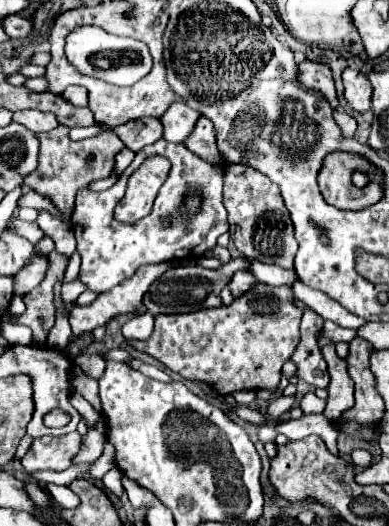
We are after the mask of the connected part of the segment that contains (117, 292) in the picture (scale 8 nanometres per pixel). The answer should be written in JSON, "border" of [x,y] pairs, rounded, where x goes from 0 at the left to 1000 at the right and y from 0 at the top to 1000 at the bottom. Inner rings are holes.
{"border":[[[429,496],[429,500],[404,500],[404,504],[373,504],[373,508],[357,508],[347,515],[342,527],[332,527],[326,534],[311,534],[306,542],[296,542],[290,549],[280,549],[275,557],[260,557],[234,580],[203,580],[203,576],[188,576],[183,591],[177,591],[175,606],[188,629],[183,648],[198,644],[213,629],[239,629],[244,622],[260,622],[270,618],[275,610],[285,610],[290,603],[301,599],[316,599],[316,595],[373,595],[368,580],[362,580],[362,568],[368,568],[368,557],[378,557],[383,542],[409,530],[429,511],[440,508],[460,508],[465,496]]]}

